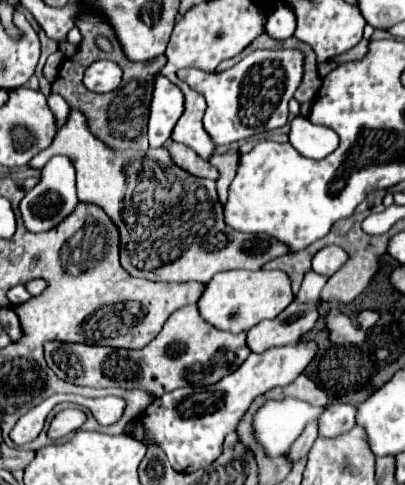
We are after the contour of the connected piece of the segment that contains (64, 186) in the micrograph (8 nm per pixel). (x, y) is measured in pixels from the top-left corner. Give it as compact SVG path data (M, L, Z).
M53 157L41 169L39 183L25 193L19 203L19 211L23 217L23 225L31 233L43 233L57 227L65 217L69 217L77 207L77 189L75 189L75 167L67 157Z

